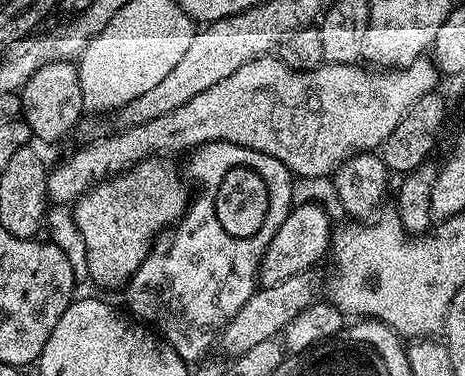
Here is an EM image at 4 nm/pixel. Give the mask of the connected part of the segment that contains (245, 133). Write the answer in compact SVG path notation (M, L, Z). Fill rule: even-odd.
M277 55L261 56L258 60L240 66L240 70L224 78L224 82L216 82L216 86L204 90L204 94L196 94L196 98L184 102L184 106L168 114L160 114L160 118L152 118L152 122L125 127L119 136L90 144L68 157L63 164L58 164L55 168L53 165L46 178L46 195L51 205L70 206L94 185L127 172L142 160L157 157L159 154L170 154L166 152L185 153L214 140L263 152L265 156L279 160L298 178L329 177L351 156L381 149L388 134L392 134L392 130L400 126L408 110L412 110L412 106L416 106L416 102L420 102L424 94L439 87L438 79L438 65L430 58L412 62L407 68L393 70L371 70L358 64L324 63L321 68L298 72L290 69Z

